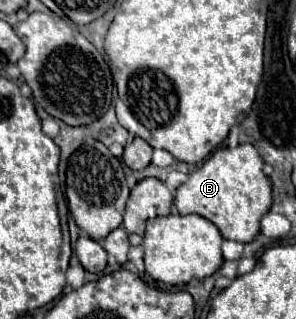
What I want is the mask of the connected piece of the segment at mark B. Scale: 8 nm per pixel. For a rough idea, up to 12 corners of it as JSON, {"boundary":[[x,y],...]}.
{"boundary":[[251,144],[221,148],[175,192],[179,214],[251,242],[271,180]]}

